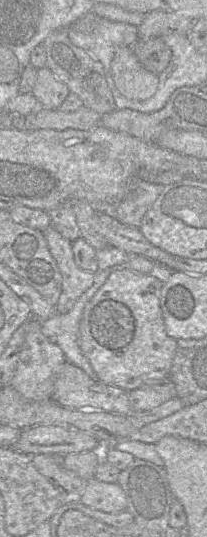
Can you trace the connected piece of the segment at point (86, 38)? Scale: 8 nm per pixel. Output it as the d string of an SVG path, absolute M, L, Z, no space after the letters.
M99 18L96 28L91 33L82 33L73 27L67 30L73 45L86 51L103 65L111 92L117 90L111 75L111 63L117 48L120 46L132 48L139 40L137 26Z

